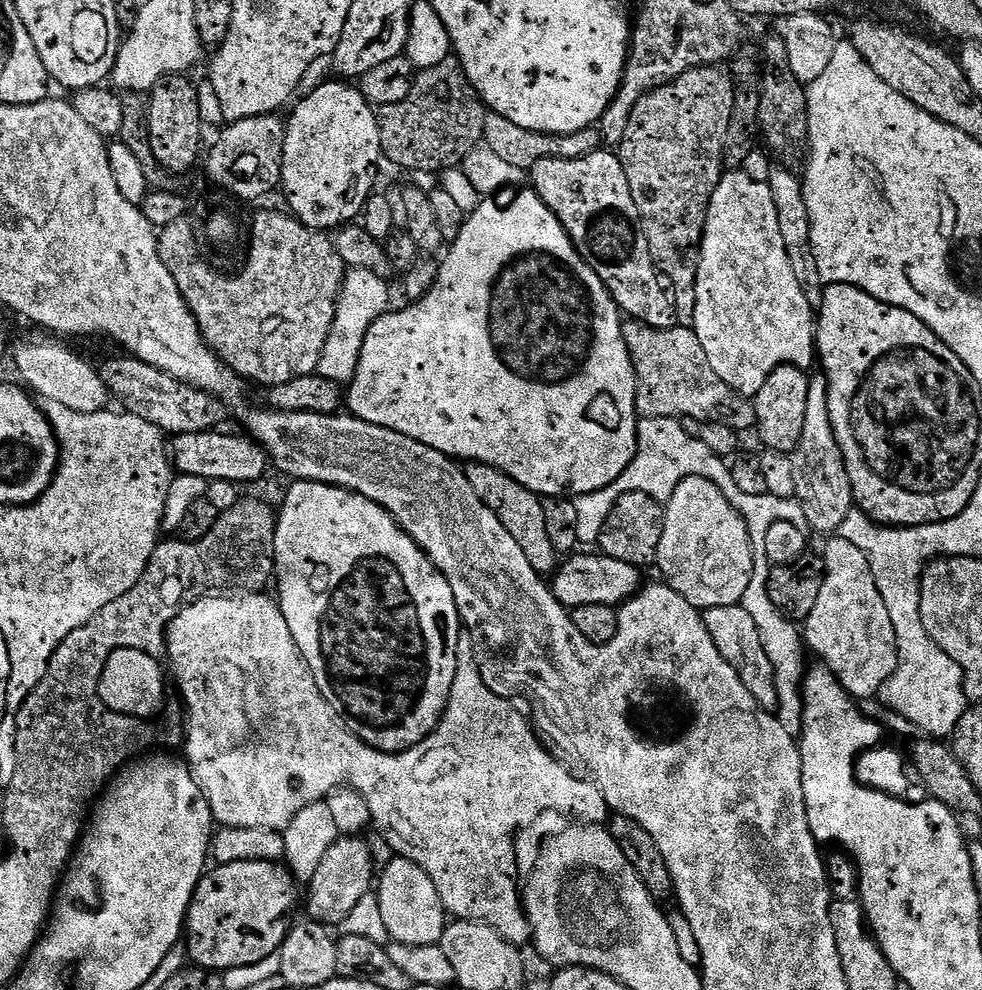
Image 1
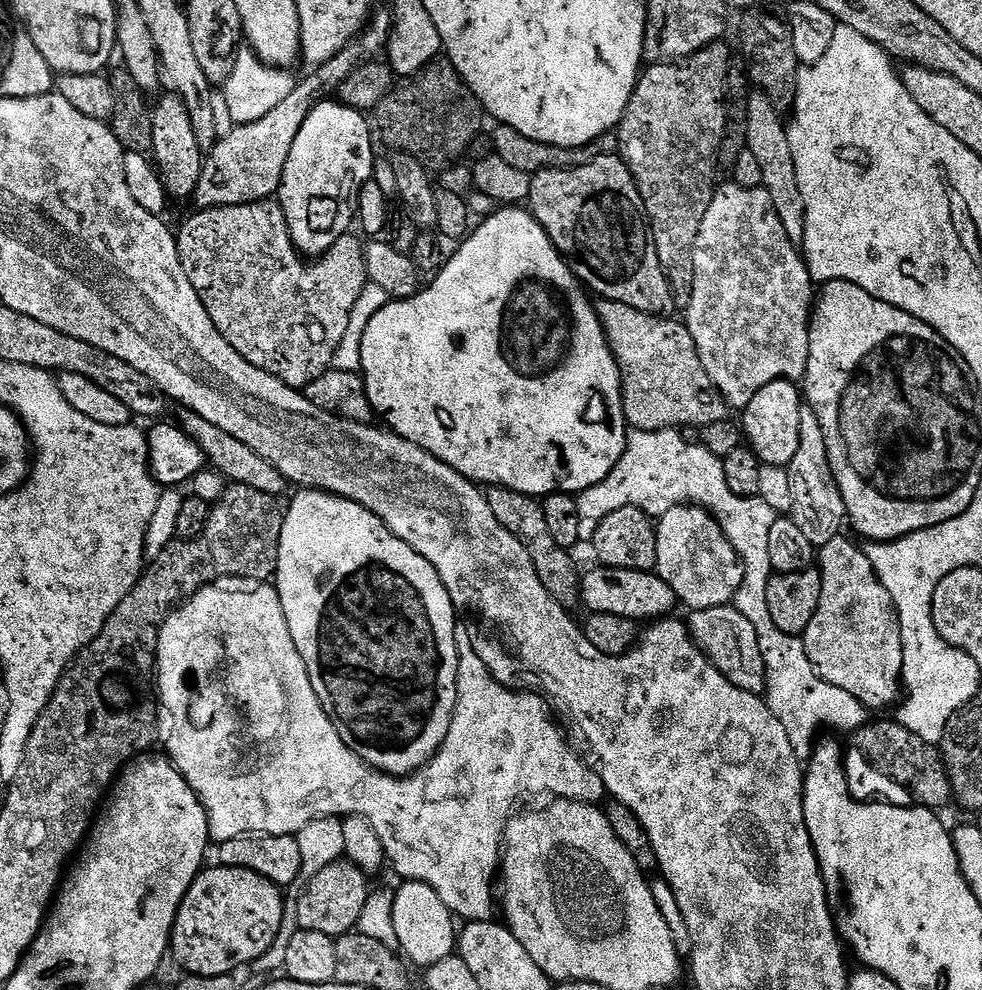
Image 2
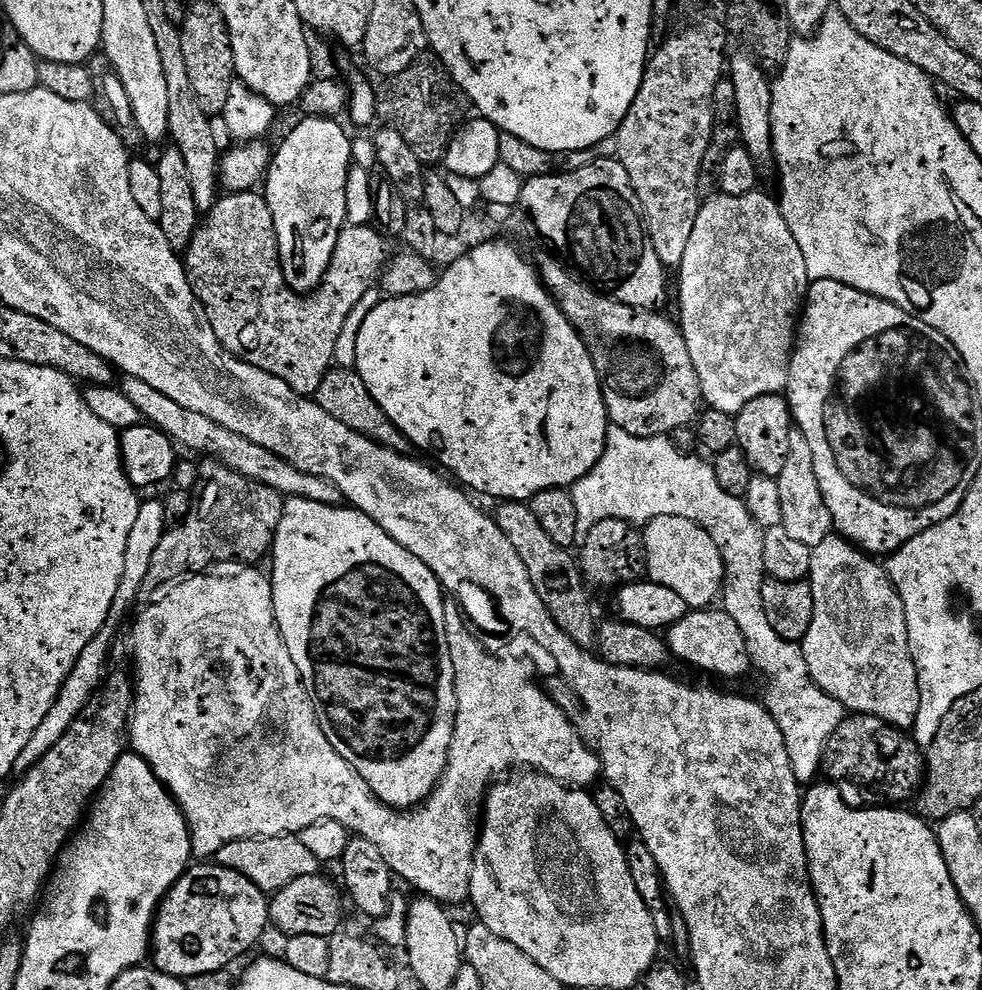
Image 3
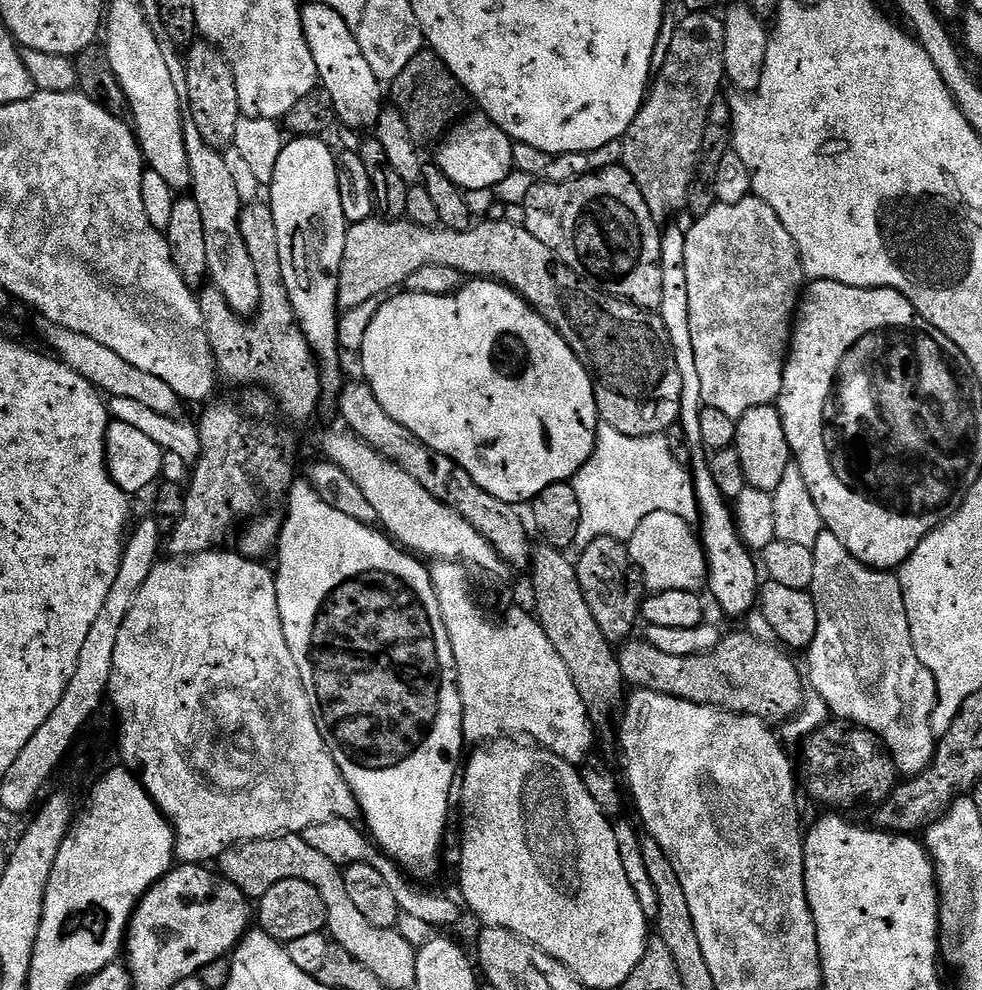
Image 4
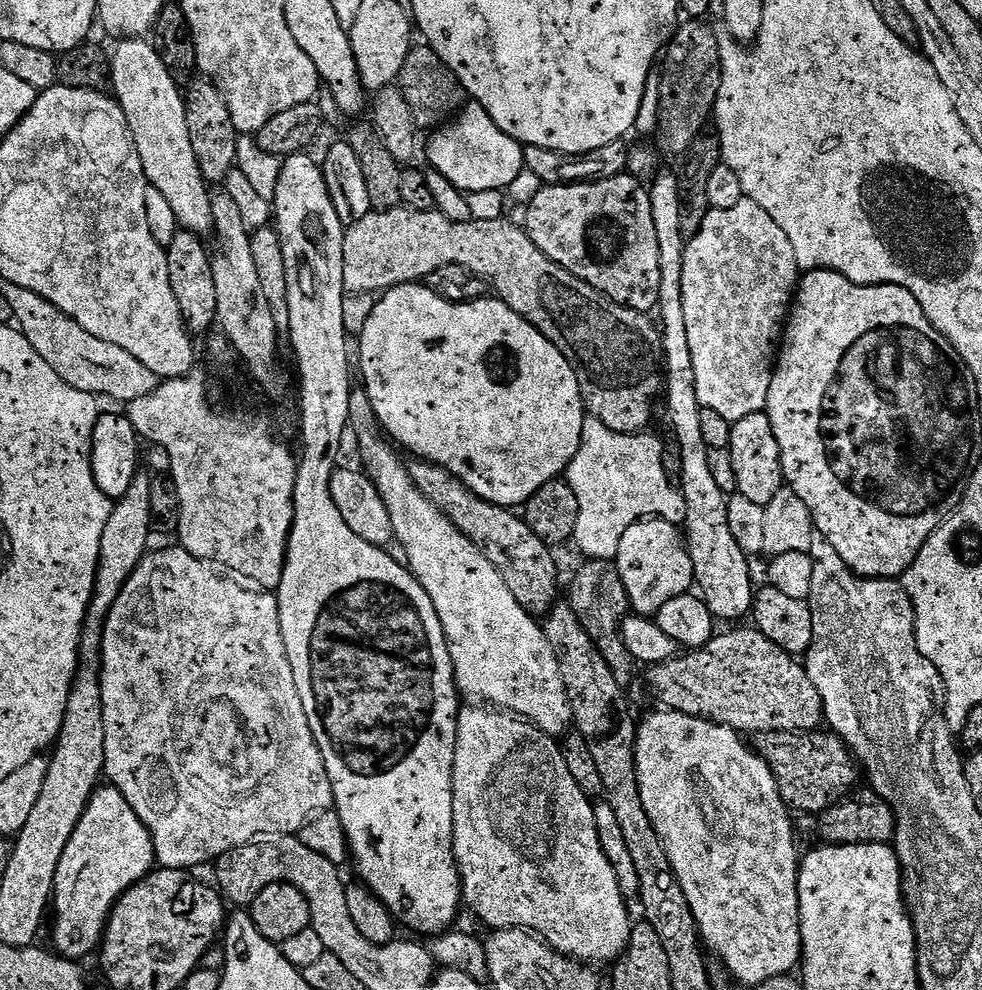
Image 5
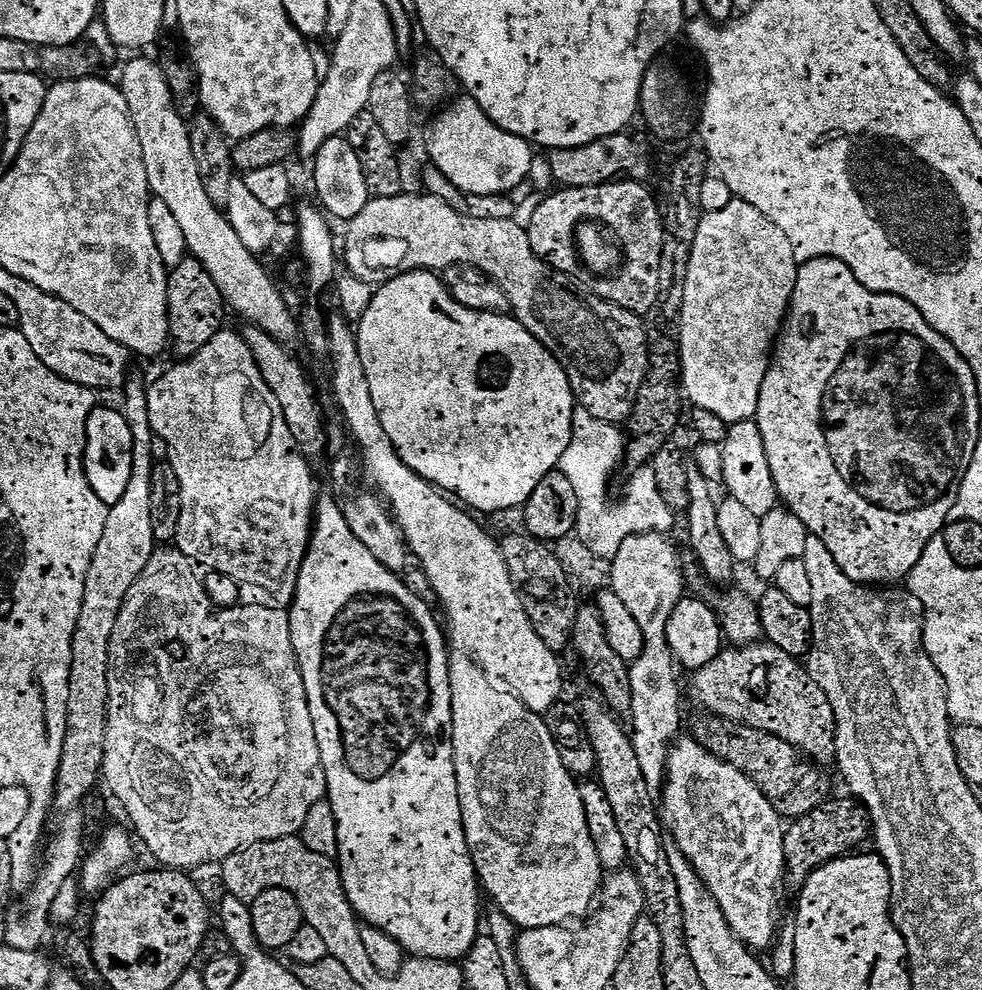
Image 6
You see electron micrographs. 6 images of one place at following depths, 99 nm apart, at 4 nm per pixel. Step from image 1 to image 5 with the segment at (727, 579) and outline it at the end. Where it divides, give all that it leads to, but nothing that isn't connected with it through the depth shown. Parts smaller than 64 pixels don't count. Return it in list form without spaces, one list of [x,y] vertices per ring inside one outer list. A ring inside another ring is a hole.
[[[649,518],[639,520],[626,534],[622,534],[622,542],[618,542],[618,554],[614,558],[617,570],[620,571],[622,584],[626,586],[626,594],[631,611],[637,616],[655,617],[657,612],[670,602],[670,598],[689,595],[693,591],[695,574],[694,563],[691,562],[688,548],[685,544],[685,537],[681,529],[670,523],[668,520]]]

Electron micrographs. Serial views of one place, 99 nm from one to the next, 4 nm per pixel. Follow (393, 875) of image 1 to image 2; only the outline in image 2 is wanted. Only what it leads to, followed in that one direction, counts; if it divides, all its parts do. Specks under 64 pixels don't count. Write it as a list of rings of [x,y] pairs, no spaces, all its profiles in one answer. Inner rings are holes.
[[[409,880],[401,885],[401,888],[395,889],[394,898],[394,926],[398,933],[399,951],[413,965],[420,964],[421,969],[426,969],[457,951],[458,924],[446,902],[442,902],[442,898],[434,894],[429,884]]]

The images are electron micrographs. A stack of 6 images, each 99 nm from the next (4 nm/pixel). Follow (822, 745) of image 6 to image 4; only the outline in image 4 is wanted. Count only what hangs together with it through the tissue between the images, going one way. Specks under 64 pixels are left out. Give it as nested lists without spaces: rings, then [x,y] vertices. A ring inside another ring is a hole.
[[[732,632],[729,636],[727,633],[714,650],[693,656],[662,654],[650,646],[647,639],[636,639],[629,639],[618,648],[622,678],[625,685],[633,689],[654,690],[658,694],[704,704],[708,708],[720,708],[724,712],[736,712],[740,716],[757,716],[772,726],[791,721],[804,700],[806,684],[801,669],[799,672],[795,662],[788,657],[791,655],[775,643],[766,644],[748,632]]]

